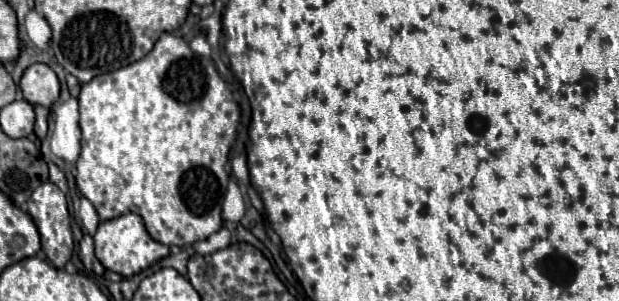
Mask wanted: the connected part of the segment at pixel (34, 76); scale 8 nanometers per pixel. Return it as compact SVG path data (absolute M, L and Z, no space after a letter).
M33 63L23 71L21 91L31 105L51 107L59 97L59 79L55 71L45 63Z

